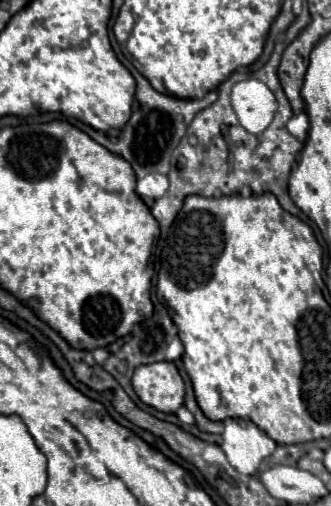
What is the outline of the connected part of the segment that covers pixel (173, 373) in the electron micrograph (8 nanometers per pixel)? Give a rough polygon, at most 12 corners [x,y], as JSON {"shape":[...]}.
{"shape":[[172,362],[138,366],[132,388],[144,404],[176,412],[184,380]]}

